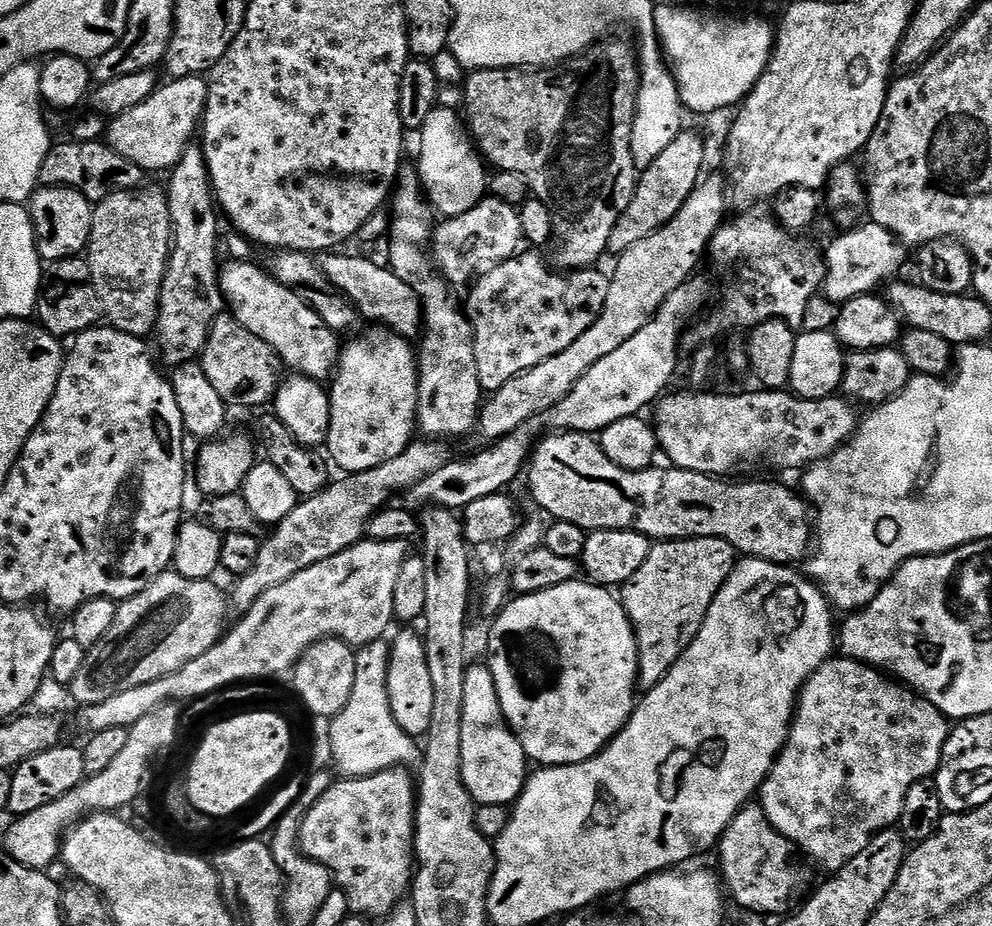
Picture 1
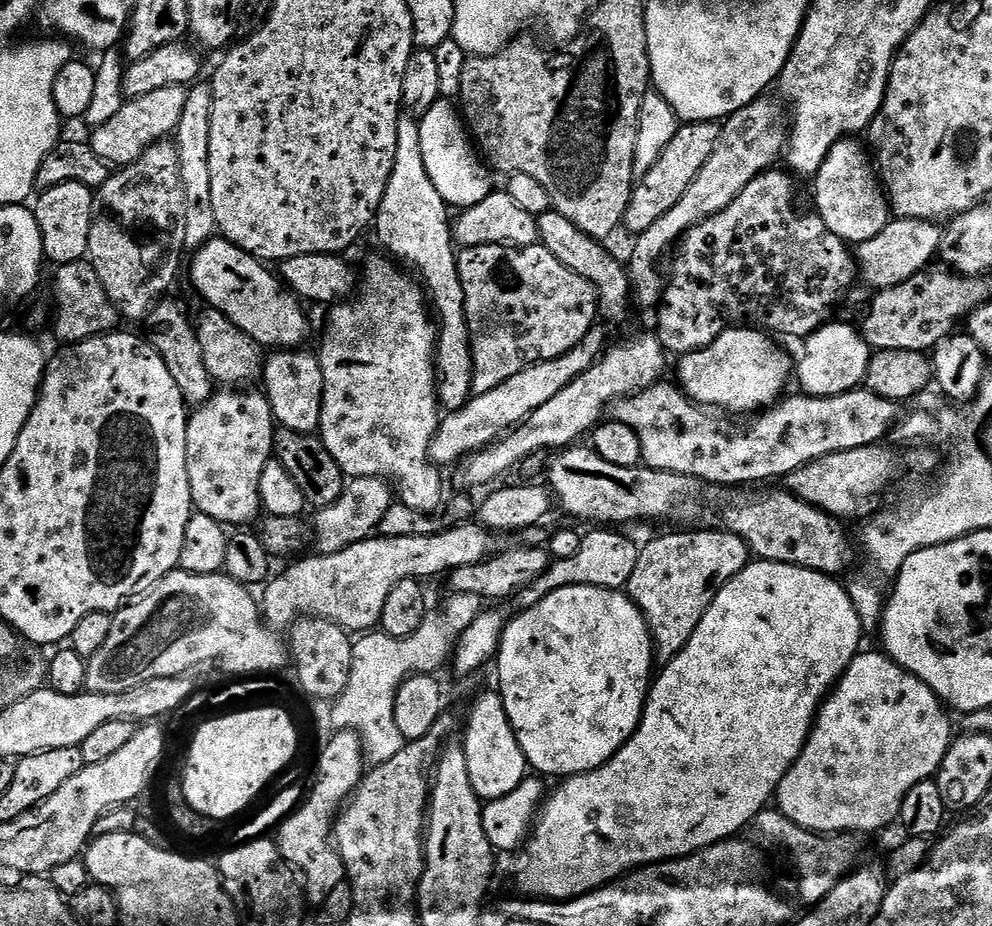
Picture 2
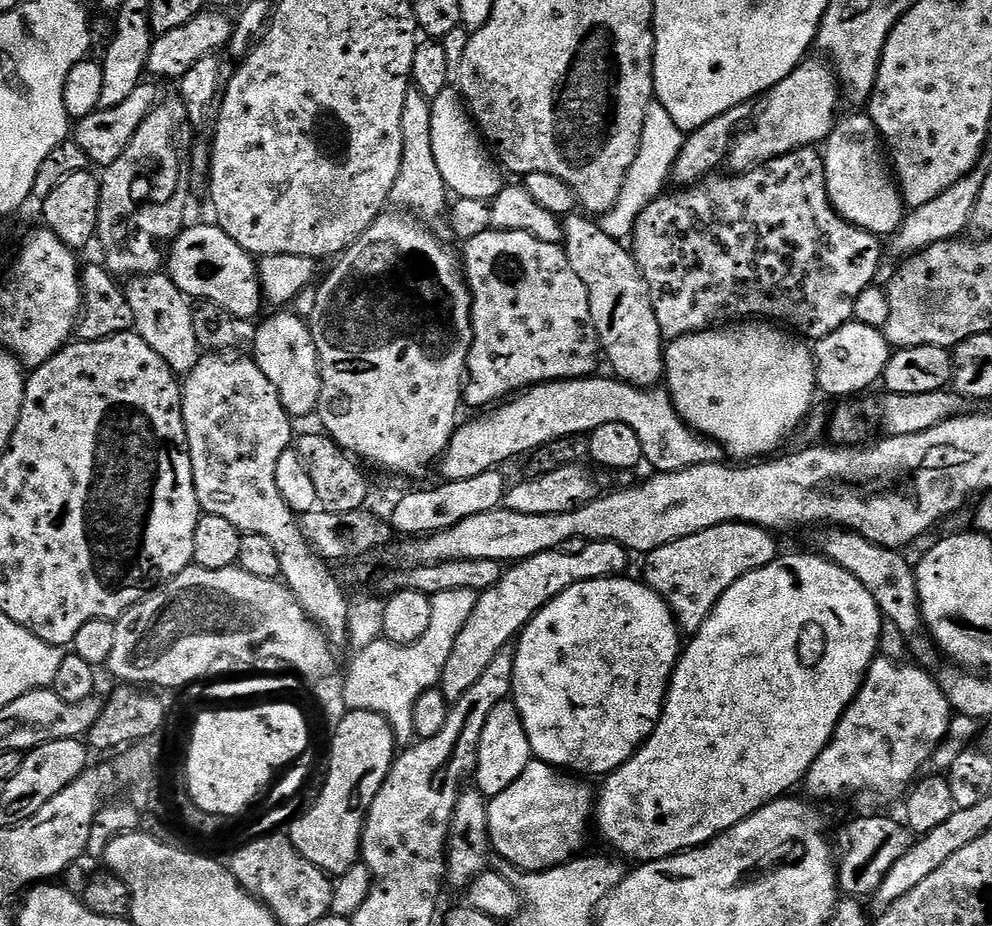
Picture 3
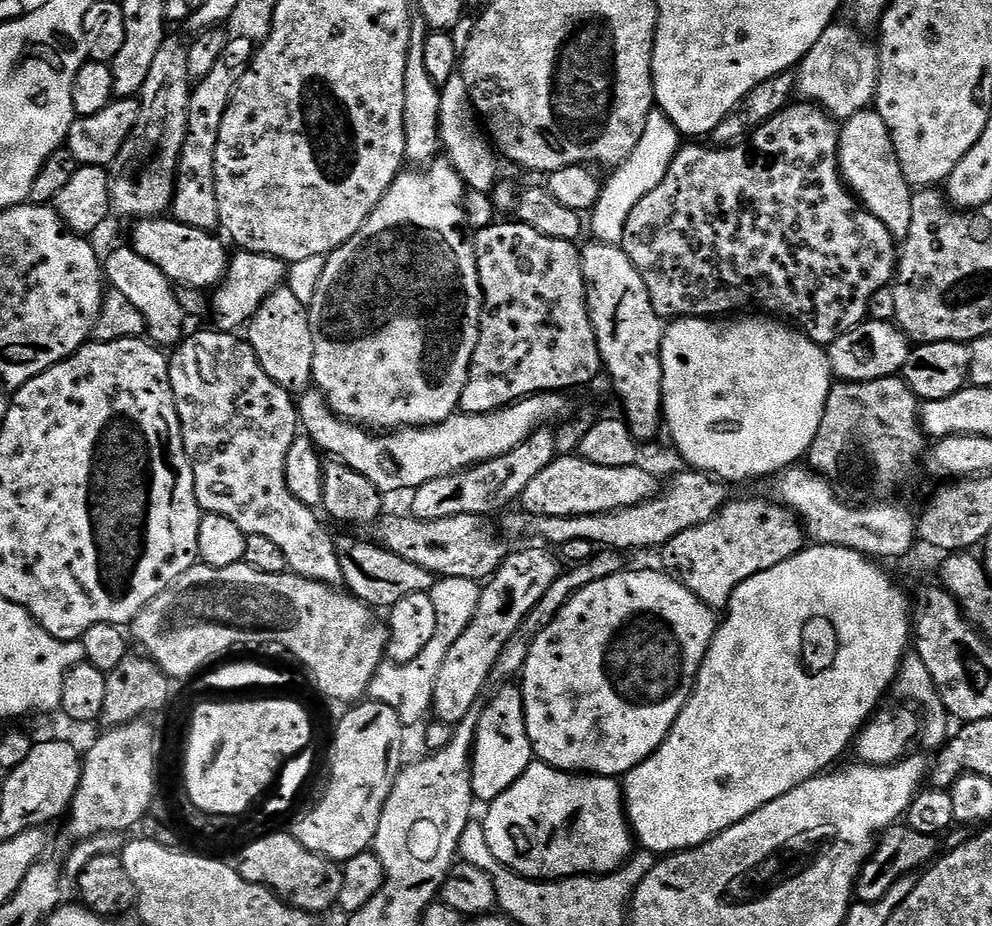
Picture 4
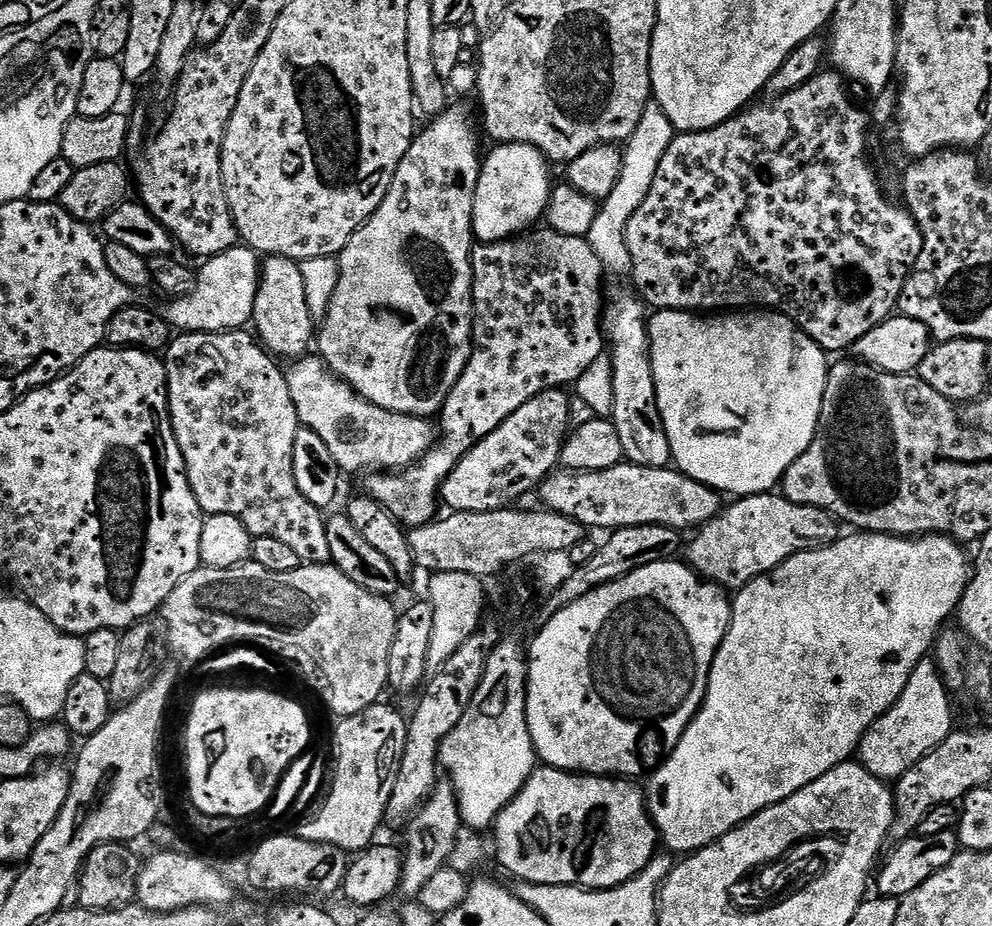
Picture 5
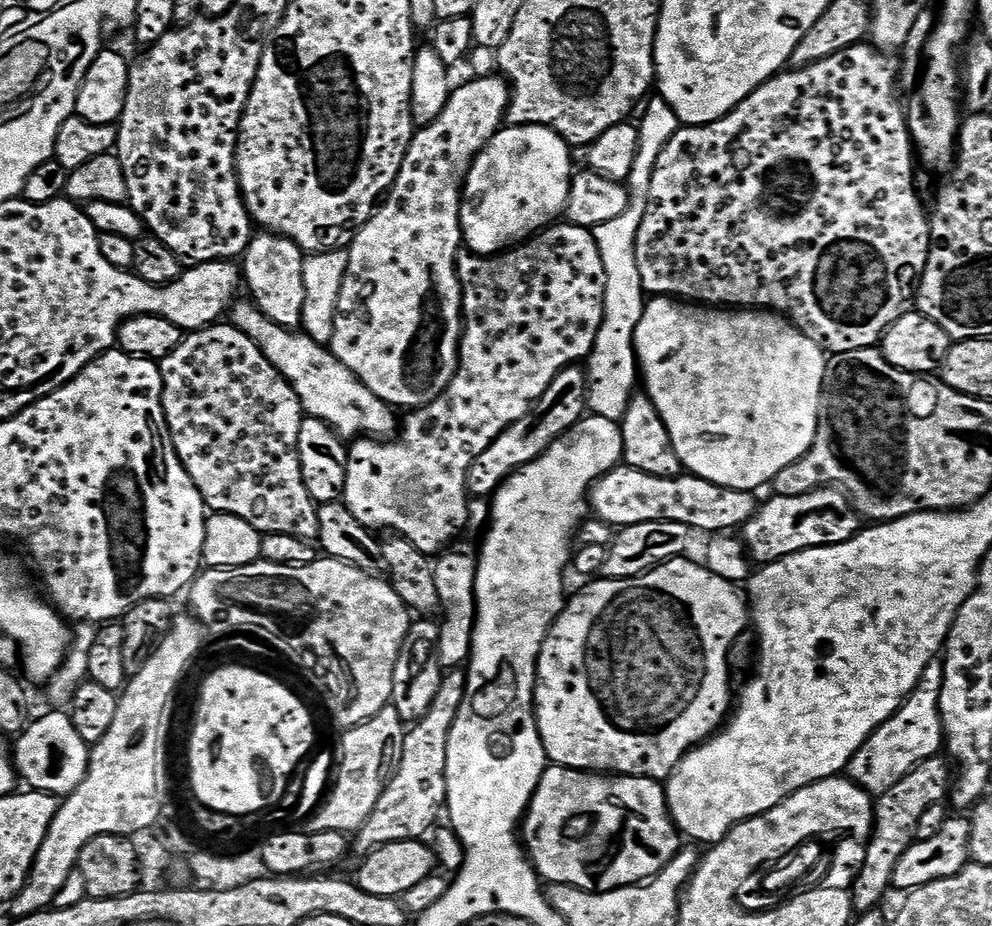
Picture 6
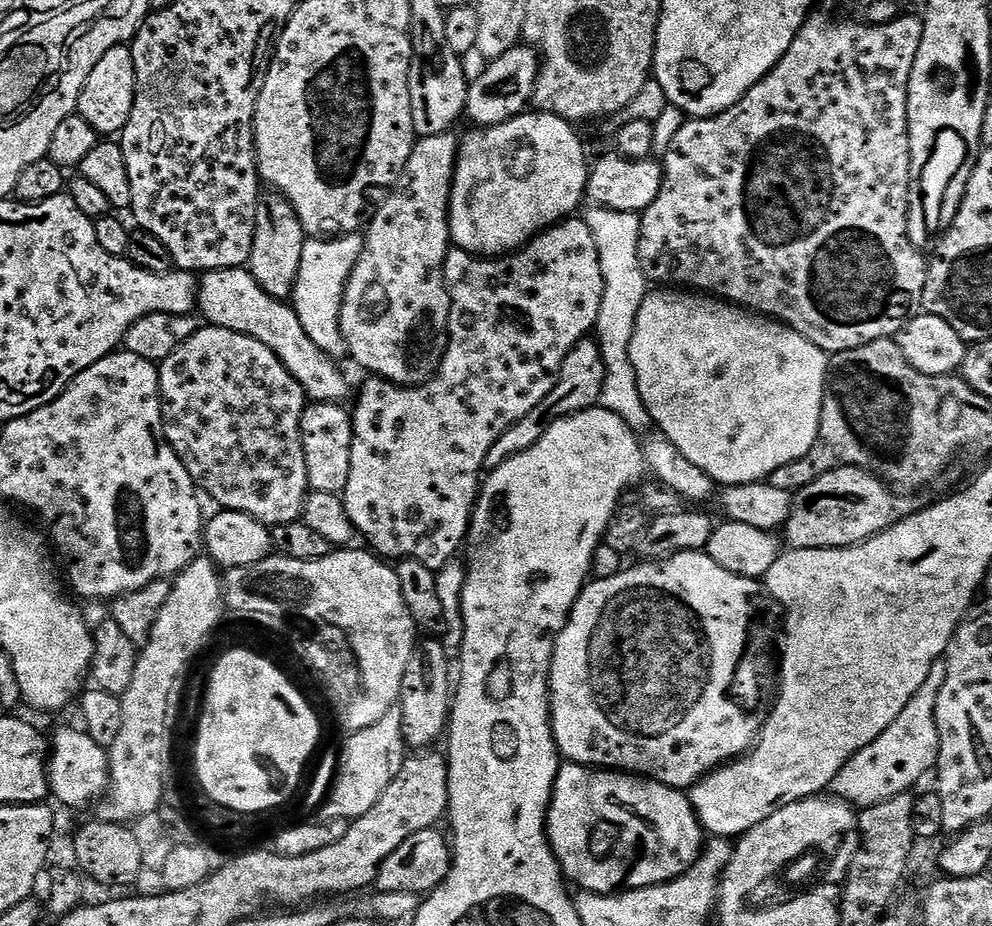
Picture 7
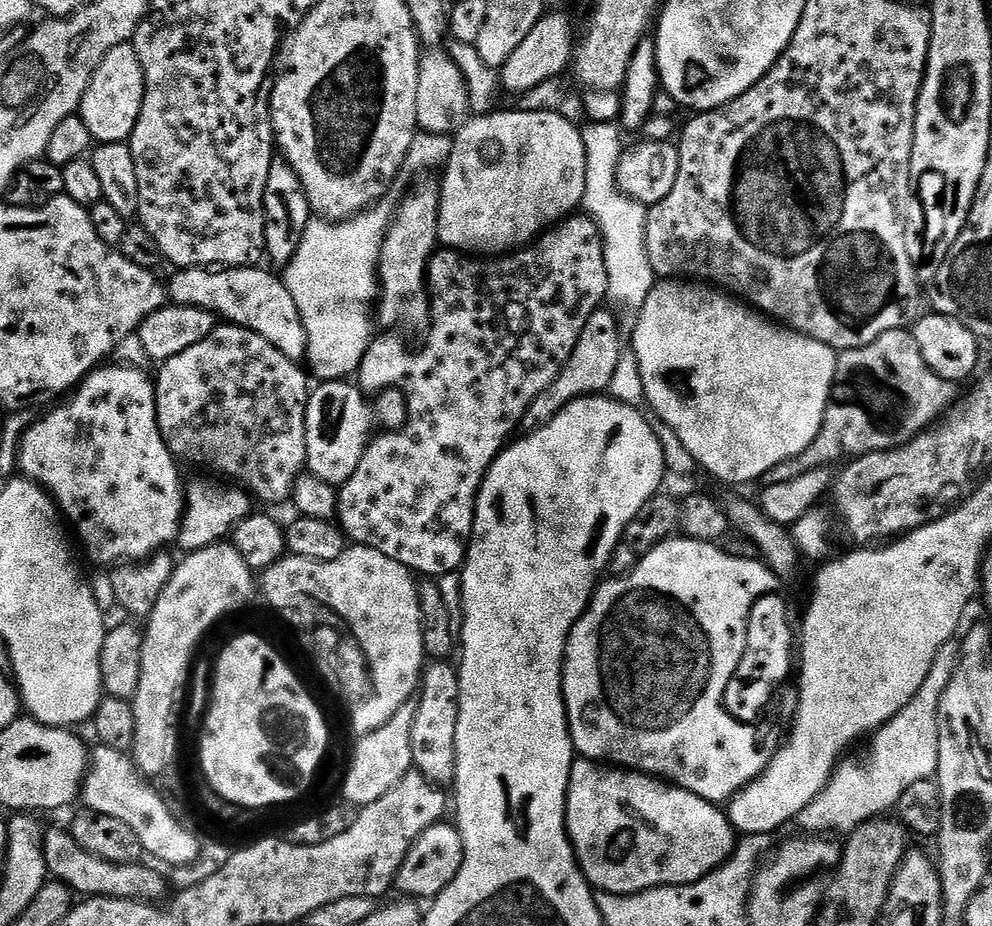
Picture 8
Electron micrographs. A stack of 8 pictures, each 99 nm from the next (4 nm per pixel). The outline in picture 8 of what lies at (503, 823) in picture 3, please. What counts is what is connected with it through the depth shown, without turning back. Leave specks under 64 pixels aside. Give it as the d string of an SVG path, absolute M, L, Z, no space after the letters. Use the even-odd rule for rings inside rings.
M583 758L577 759L572 766L566 822L572 849L576 851L576 860L588 883L593 889L613 896L630 896L633 892L649 892L652 888L681 888L683 884L693 884L725 864L738 846L738 833L728 821L723 807L655 776Z

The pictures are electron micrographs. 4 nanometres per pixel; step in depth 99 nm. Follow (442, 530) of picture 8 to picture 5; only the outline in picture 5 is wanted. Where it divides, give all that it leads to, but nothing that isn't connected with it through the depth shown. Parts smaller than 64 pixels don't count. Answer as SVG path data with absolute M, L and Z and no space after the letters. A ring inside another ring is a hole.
M529 230L513 239L500 240L497 244L477 243L473 247L472 353L468 359L467 366L462 370L462 374L454 386L454 390L450 390L443 408L438 413L438 432L440 437L425 456L416 461L415 464L411 464L409 468L394 472L381 471L379 474L372 474L367 477L367 480L369 479L368 489L366 489L367 495L371 499L376 500L399 524L405 525L409 529L422 527L424 524L429 524L437 519L436 504L438 508L438 505L441 503L440 488L446 482L450 472L454 470L454 466L458 466L460 459L478 441L486 438L486 434L490 434L498 426L502 426L502 422L506 422L506 418L510 418L510 414L514 414L514 410L518 410L518 406L526 406L526 402L530 402L530 398L542 394L548 388L564 388L565 386L575 385L576 380L582 378L582 374L586 374L586 370L590 370L590 366L594 366L596 359L599 356L605 355L606 341L602 327L602 300L600 304L600 295L604 292L604 276L606 277L604 261L598 258L598 254L594 254L594 250L588 244L585 237L567 236L566 234L558 234L551 230L543 230L544 232L536 231Z

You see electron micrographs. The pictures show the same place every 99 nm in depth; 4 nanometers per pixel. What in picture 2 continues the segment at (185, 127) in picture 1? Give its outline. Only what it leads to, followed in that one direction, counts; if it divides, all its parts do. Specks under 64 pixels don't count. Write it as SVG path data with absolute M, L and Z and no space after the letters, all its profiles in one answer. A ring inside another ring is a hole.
M166 86L162 90L153 90L151 94L142 94L142 98L128 98L110 122L92 128L90 143L94 154L102 158L109 166L117 169L127 164L136 164L150 146L167 141L182 122L182 112L186 110L188 88L185 86Z

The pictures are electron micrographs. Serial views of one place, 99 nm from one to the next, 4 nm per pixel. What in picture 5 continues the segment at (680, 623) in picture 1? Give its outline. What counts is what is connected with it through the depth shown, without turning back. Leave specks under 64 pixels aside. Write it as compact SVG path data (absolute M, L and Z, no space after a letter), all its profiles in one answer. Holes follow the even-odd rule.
M761 494L759 496L742 496L731 501L732 505L725 507L721 511L720 515L715 516L708 524L701 524L698 531L695 533L696 536L692 540L692 545L688 548L688 557L686 557L687 563L691 567L695 568L705 580L710 580L714 584L723 585L728 590L739 590L744 585L749 584L754 578L759 576L765 576L767 572L772 572L782 562L786 562L791 556L798 555L799 552L810 552L814 548L821 546L827 546L837 539L838 529L837 521L832 517L829 512L824 512L821 508L815 508L814 506L798 506L794 502L790 502L782 494Z

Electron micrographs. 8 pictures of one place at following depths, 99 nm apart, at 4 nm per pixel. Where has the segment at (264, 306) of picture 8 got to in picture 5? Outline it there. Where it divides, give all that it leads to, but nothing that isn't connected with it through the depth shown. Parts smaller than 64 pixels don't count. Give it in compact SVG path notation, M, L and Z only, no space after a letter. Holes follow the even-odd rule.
M319 355L301 356L287 369L286 375L301 425L314 430L314 434L326 442L341 473L368 474L373 470L394 472L409 468L423 458L438 439L437 425L431 419L374 406L374 402L359 396L345 380L334 375Z

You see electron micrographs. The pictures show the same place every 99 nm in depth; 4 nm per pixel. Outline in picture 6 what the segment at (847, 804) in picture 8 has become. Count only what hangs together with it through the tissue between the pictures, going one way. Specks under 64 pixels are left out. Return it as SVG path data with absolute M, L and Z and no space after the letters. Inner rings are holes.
M937 658L922 670L922 678L918 686L897 710L854 754L854 758L846 769L847 779L866 791L879 794L890 790L890 786L898 786L914 766L918 766L926 758L937 755L945 747L944 723L940 717L940 699L942 698L942 682L944 681L944 661Z

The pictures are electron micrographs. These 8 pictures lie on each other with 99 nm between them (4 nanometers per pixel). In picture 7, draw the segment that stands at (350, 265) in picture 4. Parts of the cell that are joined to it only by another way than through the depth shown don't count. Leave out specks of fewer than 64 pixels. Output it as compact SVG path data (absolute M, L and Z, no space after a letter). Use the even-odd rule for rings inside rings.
M532 46L511 48L497 60L489 62L482 78L469 83L468 97L464 103L467 119L472 119L473 125L487 126L501 124L521 115L533 99L541 63L537 49ZM446 131L417 139L400 177L387 193L389 196L385 198L384 205L373 216L371 213L367 221L363 233L364 249L344 288L340 329L347 355L352 355L368 374L389 380L391 384L425 384L440 368L448 345L450 294L444 281L444 263L450 247L448 207L452 197L452 171L456 168L456 155L460 153L457 137L452 135L451 131Z

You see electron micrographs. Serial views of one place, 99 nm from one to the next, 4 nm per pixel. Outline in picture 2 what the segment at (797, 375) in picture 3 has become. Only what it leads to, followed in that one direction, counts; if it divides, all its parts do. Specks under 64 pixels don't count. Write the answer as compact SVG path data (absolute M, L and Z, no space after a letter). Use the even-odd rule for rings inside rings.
M737 326L726 329L717 340L710 342L710 346L679 357L679 387L683 388L685 394L696 403L709 408L719 408L729 414L737 414L736 412L756 414L765 408L772 407L785 395L784 387L788 384L788 376L790 380L794 372L794 360L771 339L775 340L767 331L755 326Z

